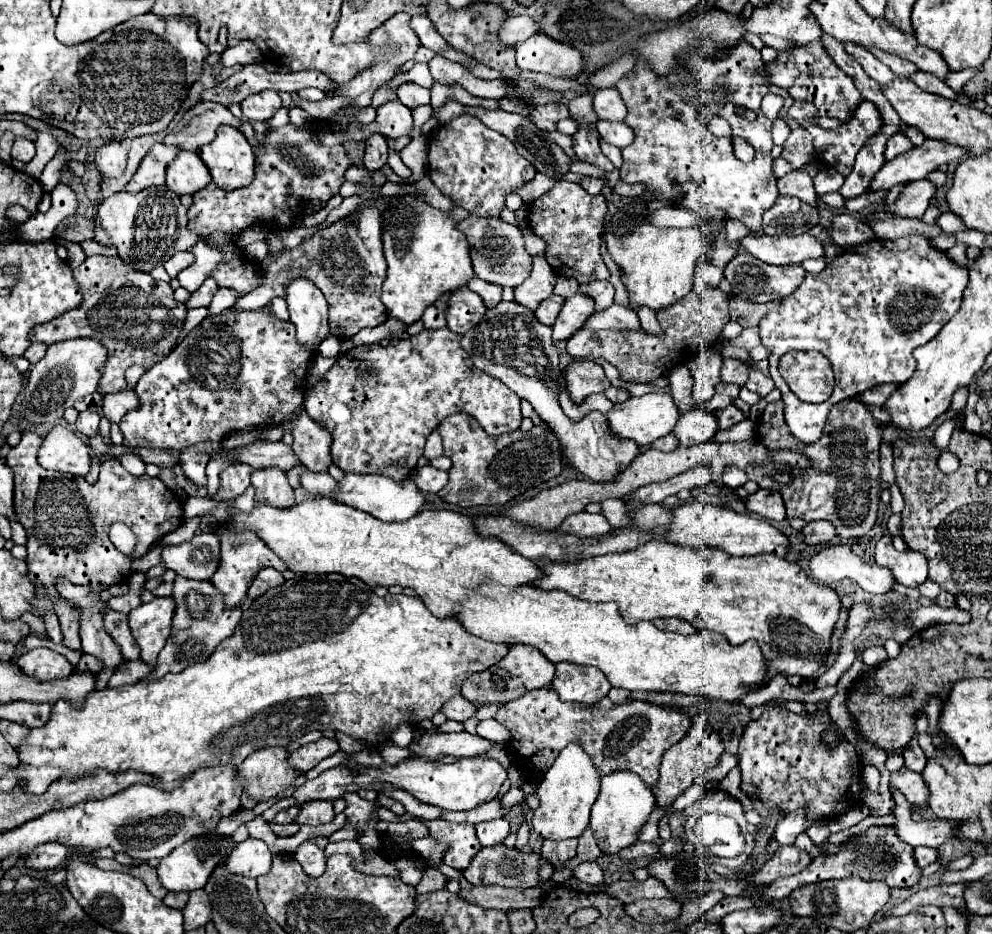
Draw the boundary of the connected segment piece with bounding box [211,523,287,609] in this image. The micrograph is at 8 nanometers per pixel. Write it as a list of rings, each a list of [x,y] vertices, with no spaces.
[[[219,525],[215,531],[221,539],[221,563],[217,573],[211,577],[211,583],[221,591],[223,595],[223,603],[227,609],[235,609],[243,603],[243,599],[247,597],[247,589],[249,583],[253,581],[253,577],[257,575],[257,571],[261,571],[263,567],[275,567],[277,571],[285,571],[287,565],[283,565],[283,559],[279,559],[261,539],[257,539],[253,533],[237,533],[233,531],[229,525]]]

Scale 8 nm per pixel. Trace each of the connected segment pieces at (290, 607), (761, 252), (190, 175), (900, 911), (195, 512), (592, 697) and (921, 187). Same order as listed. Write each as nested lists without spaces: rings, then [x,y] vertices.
[[[327,573],[327,575],[295,575],[285,579],[283,585],[269,589],[267,593],[263,593],[261,597],[255,599],[247,599],[243,603],[243,615],[241,621],[237,623],[235,631],[231,637],[227,637],[223,643],[219,643],[219,647],[213,651],[213,655],[209,655],[207,661],[197,663],[187,667],[183,673],[167,673],[161,681],[149,681],[149,683],[135,683],[135,685],[123,685],[123,687],[115,687],[115,689],[101,689],[101,691],[91,691],[87,693],[85,701],[81,707],[75,707],[71,701],[67,699],[59,699],[53,709],[51,709],[51,719],[43,725],[43,727],[35,727],[31,729],[29,737],[19,745],[19,759],[21,765],[17,767],[17,775],[19,775],[19,785],[27,789],[27,793],[43,793],[49,783],[61,779],[65,773],[75,777],[75,775],[85,775],[85,773],[93,773],[93,769],[107,769],[107,771],[127,771],[127,769],[135,769],[135,771],[143,771],[143,773],[151,773],[155,777],[163,779],[163,791],[171,791],[175,787],[181,787],[183,781],[193,775],[197,769],[203,767],[213,767],[213,765],[233,765],[239,767],[245,757],[249,757],[251,753],[259,751],[259,749],[267,749],[267,747],[283,747],[287,749],[289,743],[293,743],[295,739],[303,737],[305,733],[309,733],[311,729],[331,729],[331,731],[341,731],[353,739],[363,739],[367,745],[373,747],[381,747],[383,743],[389,741],[389,737],[401,727],[407,725],[413,729],[415,735],[423,735],[423,727],[421,721],[431,719],[445,701],[449,701],[451,697],[459,695],[461,691],[461,681],[467,679],[471,673],[479,673],[485,671],[487,667],[491,667],[493,663],[497,663],[499,659],[503,659],[507,655],[511,645],[505,643],[491,643],[487,639],[479,639],[475,635],[471,635],[469,631],[465,631],[465,627],[459,623],[457,617],[445,617],[439,619],[435,615],[431,615],[431,611],[427,611],[427,605],[419,599],[419,597],[407,597],[407,595],[387,595],[387,597],[377,597],[375,591],[363,583],[361,579],[355,577],[345,577],[339,573]]]
[[[811,235],[799,237],[743,237],[739,241],[745,251],[769,265],[793,265],[805,259],[817,259],[823,255],[823,245]]]
[[[181,151],[167,167],[167,187],[177,195],[193,195],[207,183],[211,183],[209,169],[193,151]]]
[[[937,885],[927,887],[911,895],[907,901],[903,901],[897,907],[891,907],[885,915],[907,915],[915,911],[921,905],[935,905],[935,907],[955,907],[961,909],[965,905],[963,901],[963,885]]]
[[[189,497],[185,501],[185,507],[183,507],[183,513],[185,517],[199,517],[207,511],[215,511],[219,507],[221,501],[215,501],[215,499],[197,499],[197,497]]]
[[[557,663],[553,689],[563,701],[579,701],[583,705],[595,705],[607,697],[611,683],[597,667]]]
[[[919,179],[919,181],[911,181],[905,183],[899,199],[895,205],[891,207],[881,207],[885,211],[893,211],[901,217],[913,217],[913,219],[921,219],[921,215],[925,213],[925,209],[929,207],[929,199],[935,195],[935,185],[929,179]]]

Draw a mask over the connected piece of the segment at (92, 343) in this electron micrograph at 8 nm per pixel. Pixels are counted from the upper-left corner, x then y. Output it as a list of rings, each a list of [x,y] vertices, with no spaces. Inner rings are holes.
[[[69,339],[61,343],[53,343],[47,349],[47,355],[33,365],[23,401],[19,405],[19,413],[25,421],[37,423],[59,423],[63,419],[63,411],[73,407],[75,401],[93,393],[99,383],[99,367],[105,363],[107,351],[95,339]]]

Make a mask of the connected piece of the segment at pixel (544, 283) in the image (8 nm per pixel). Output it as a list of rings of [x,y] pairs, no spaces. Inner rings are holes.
[[[543,255],[533,257],[533,271],[527,281],[523,281],[519,287],[515,287],[515,301],[535,309],[543,299],[547,299],[553,293],[555,287],[555,271],[549,267]]]

